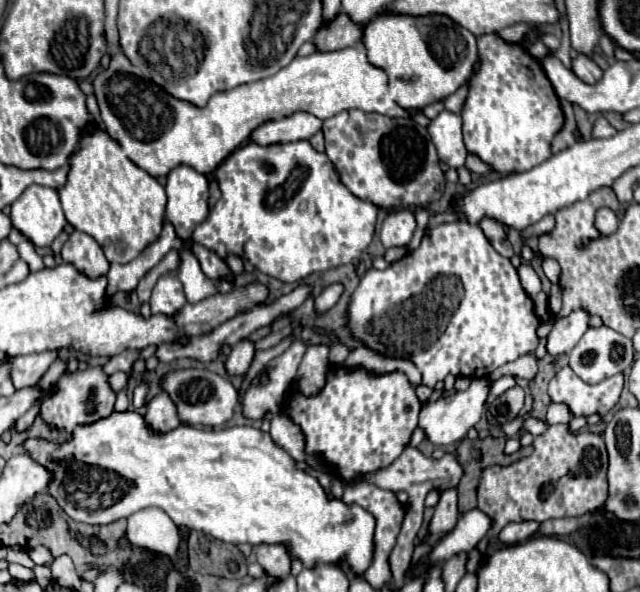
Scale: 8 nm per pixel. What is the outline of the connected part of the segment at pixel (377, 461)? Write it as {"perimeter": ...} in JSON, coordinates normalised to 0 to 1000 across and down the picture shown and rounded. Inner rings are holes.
{"perimeter":[[[517,617],[511,627],[511,637],[508,637],[508,650],[498,664],[477,671],[470,660],[458,657],[445,671],[439,694],[461,718],[470,721],[470,728],[477,735],[477,765],[505,779],[517,792],[520,806],[548,816],[548,813],[567,813],[567,806],[573,799],[608,789],[630,765],[630,758],[636,755],[636,748],[655,715],[658,677],[633,630],[617,627],[617,630],[586,633],[567,620],[539,623],[539,620]]]}

